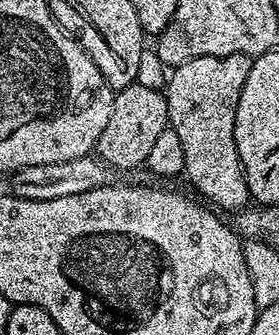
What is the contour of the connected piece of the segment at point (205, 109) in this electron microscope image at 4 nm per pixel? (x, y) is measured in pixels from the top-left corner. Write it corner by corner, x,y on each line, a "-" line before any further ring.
240,53
224,57
196,57
173,68
169,72
170,80
164,86
169,127
180,136
184,145
185,178
190,178
191,185
203,195
201,198
207,204
222,213
237,213
251,202
234,136
236,105
240,89
244,81
248,81
251,62
251,56

